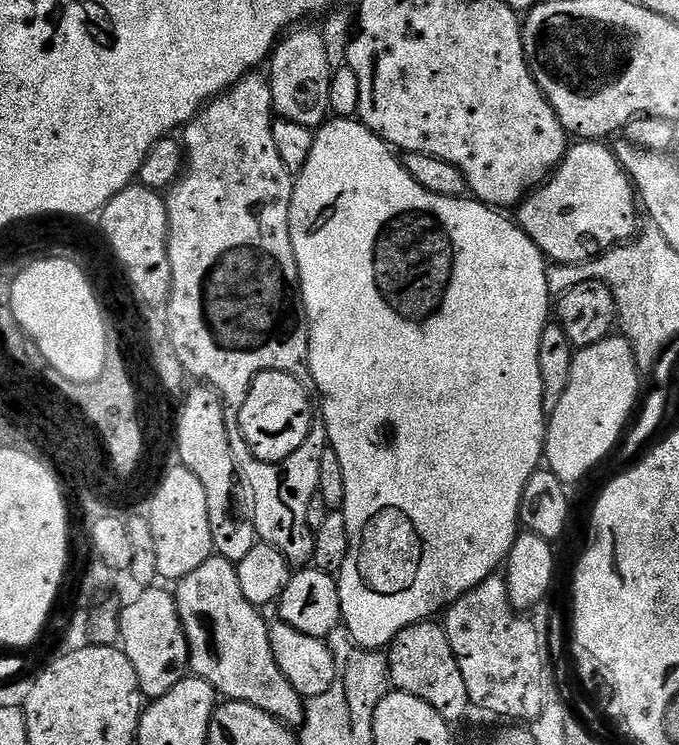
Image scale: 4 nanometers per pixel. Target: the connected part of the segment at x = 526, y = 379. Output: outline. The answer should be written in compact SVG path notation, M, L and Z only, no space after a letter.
M332 118L315 129L314 150L310 150L310 158L306 158L306 166L295 177L292 185L292 205L290 206L290 242L294 246L294 258L300 271L300 299L304 302L304 314L308 318L308 373L312 376L315 391L322 397L324 409L324 425L328 431L328 443L338 454L338 462L342 462L342 474L346 474L346 502L343 506L346 518L346 530L350 538L350 550L346 554L346 562L338 573L340 586L340 615L343 627L348 629L353 642L362 648L384 650L391 645L392 640L404 628L411 624L428 622L432 616L443 613L449 604L462 598L474 586L478 586L486 578L497 575L498 569L507 561L511 547L518 535L520 521L520 503L523 491L536 470L541 467L545 459L544 442L548 438L548 416L544 410L544 387L542 386L542 370L538 364L538 354L542 346L542 330L550 322L550 293L547 284L549 265L540 247L534 243L520 229L515 219L507 220L503 211L497 210L487 204L481 204L475 198L461 198L458 196L439 196L426 186L418 186L414 178L404 168L403 159L389 145L385 144L379 136L356 118Z

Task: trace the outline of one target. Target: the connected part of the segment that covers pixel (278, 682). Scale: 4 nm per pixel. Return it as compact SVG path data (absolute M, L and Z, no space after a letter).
M213 555L198 570L186 574L175 585L174 595L180 614L180 621L188 639L188 655L190 668L195 675L203 676L216 689L221 697L229 700L241 700L250 706L258 706L258 710L266 710L274 718L278 718L289 726L300 726L304 722L305 697L290 686L286 674L278 666L274 658L274 650L270 646L268 633L269 621L260 617L261 609L252 604L242 594L242 585L238 582L236 564L225 560L223 556Z

